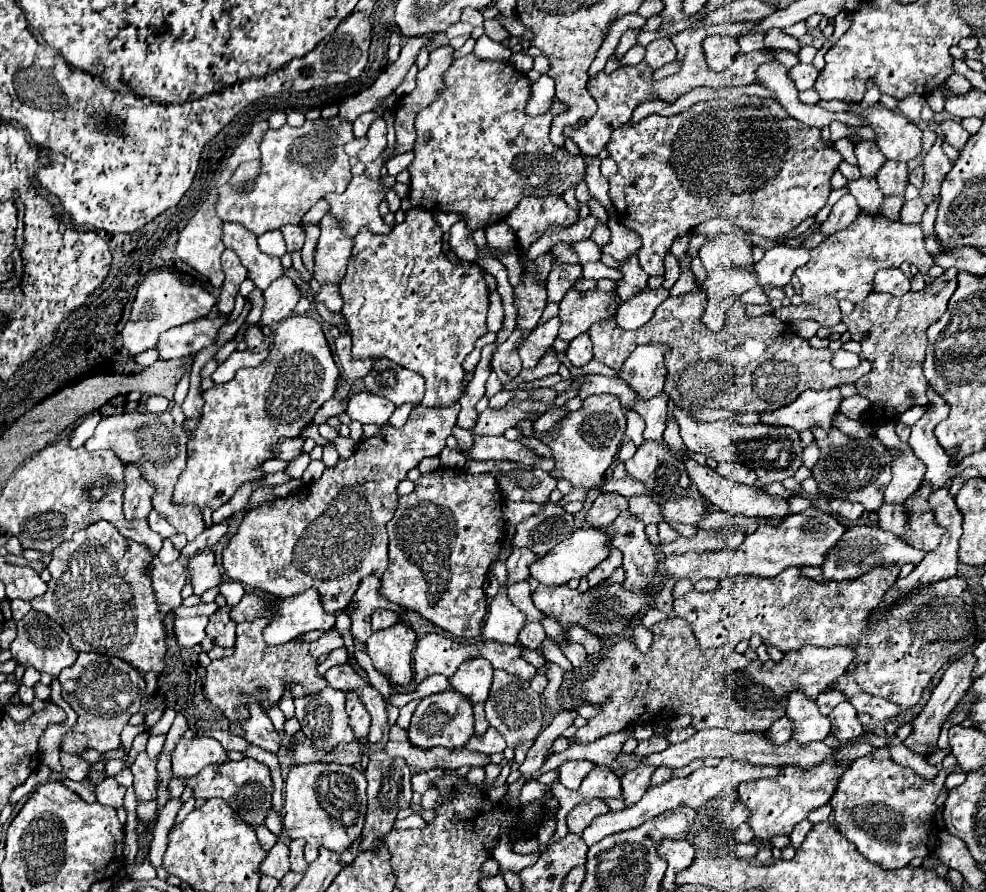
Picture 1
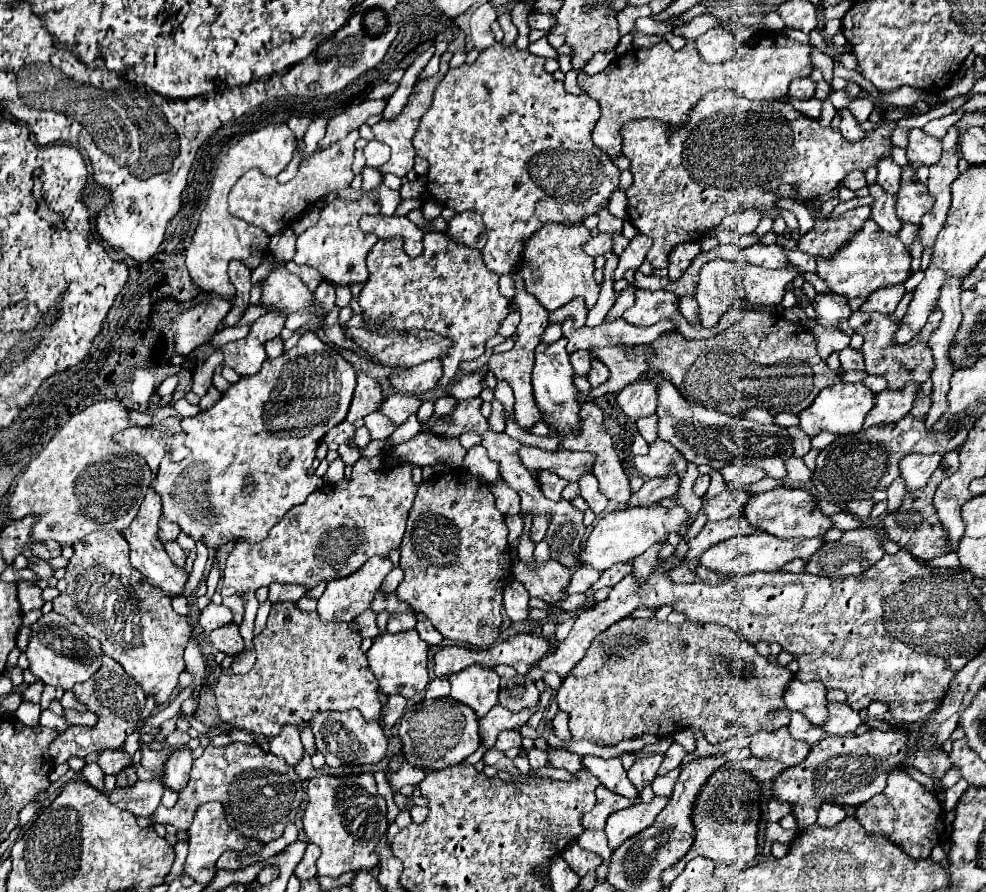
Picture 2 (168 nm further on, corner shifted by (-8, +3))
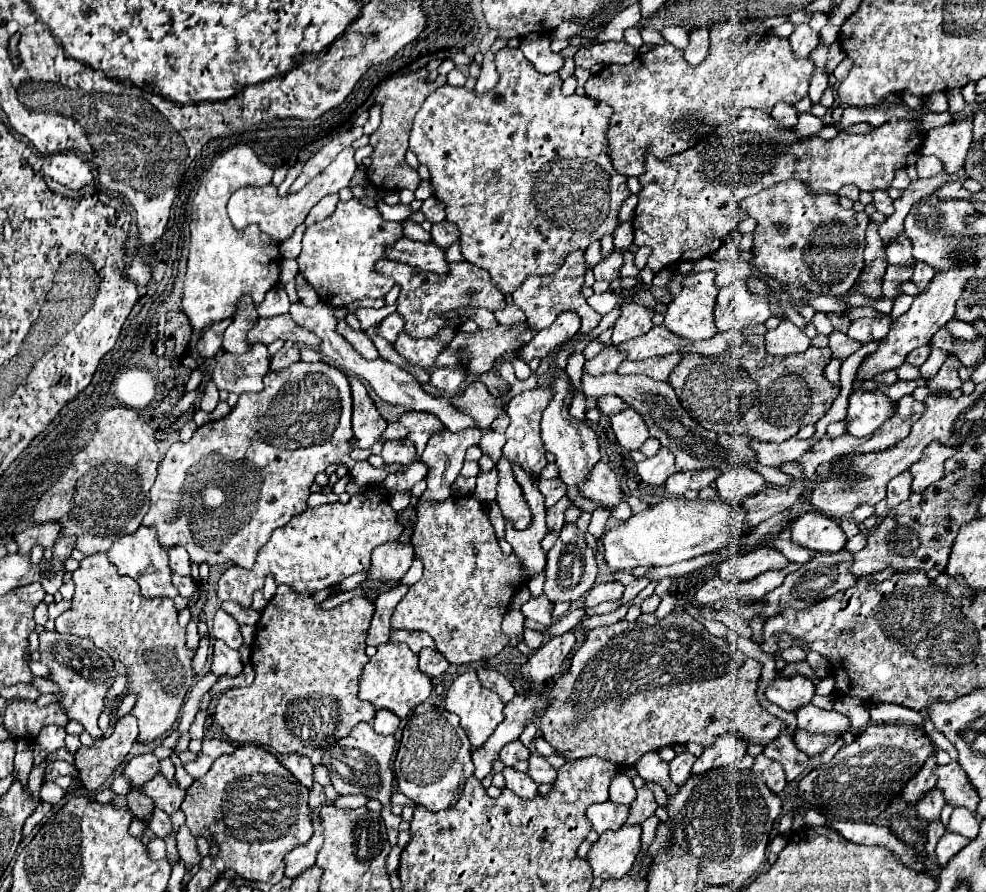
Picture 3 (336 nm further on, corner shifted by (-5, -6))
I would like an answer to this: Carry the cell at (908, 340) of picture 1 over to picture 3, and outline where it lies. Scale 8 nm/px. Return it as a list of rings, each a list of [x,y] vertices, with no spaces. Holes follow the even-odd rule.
[[[917,347],[917,349],[913,349],[913,351],[909,353],[907,363],[911,363],[911,365],[919,367],[927,357],[929,357],[929,349],[927,349],[927,347]]]

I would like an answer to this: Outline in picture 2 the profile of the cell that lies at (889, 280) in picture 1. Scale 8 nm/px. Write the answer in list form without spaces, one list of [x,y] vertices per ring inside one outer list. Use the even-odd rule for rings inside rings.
[[[896,284],[896,286],[884,286],[880,290],[876,290],[874,294],[868,296],[868,300],[862,304],[864,312],[880,312],[880,314],[892,314],[898,306],[898,302],[904,296],[904,286]]]

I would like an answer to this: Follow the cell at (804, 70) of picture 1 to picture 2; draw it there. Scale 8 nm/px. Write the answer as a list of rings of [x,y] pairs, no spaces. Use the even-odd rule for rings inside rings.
[[[802,78],[802,80],[794,80],[790,84],[790,92],[788,92],[788,98],[794,98],[794,100],[810,100],[814,96],[814,82],[810,78]]]

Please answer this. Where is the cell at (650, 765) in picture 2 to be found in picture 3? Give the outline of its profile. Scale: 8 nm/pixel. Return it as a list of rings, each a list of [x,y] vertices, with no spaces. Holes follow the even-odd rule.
[[[645,783],[641,789],[637,789],[637,797],[631,803],[631,815],[629,815],[627,823],[629,825],[631,823],[639,823],[641,825],[649,815],[655,813],[655,809],[657,809],[657,801],[653,797],[653,791]]]

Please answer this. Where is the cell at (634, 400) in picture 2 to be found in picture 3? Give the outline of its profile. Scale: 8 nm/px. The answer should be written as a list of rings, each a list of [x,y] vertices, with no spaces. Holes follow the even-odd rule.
[[[627,407],[625,411],[611,415],[611,427],[619,445],[629,451],[639,449],[643,441],[649,437],[645,421],[641,419],[641,415],[637,415],[637,411],[633,411],[633,407]]]

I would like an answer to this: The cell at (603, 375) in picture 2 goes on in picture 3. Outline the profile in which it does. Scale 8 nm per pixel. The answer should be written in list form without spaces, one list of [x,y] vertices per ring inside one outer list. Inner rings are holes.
[[[601,395],[601,397],[597,399],[597,407],[599,407],[605,415],[613,415],[613,413],[619,413],[621,409],[625,409],[627,405],[625,405],[623,399],[617,397],[617,395]]]

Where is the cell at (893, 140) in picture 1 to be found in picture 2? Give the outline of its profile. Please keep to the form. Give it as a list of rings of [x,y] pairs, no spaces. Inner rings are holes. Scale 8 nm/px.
[[[914,128],[910,130],[910,136],[908,136],[908,148],[906,148],[906,154],[908,154],[908,160],[914,164],[924,164],[924,166],[934,166],[938,160],[940,160],[940,154],[942,154],[942,146],[940,146],[940,140],[938,138],[932,138],[928,134],[924,134],[922,130]]]

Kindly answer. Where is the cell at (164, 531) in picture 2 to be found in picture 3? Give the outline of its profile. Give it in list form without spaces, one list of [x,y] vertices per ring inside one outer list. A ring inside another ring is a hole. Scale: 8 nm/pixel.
[[[165,547],[167,555],[169,555],[169,567],[173,569],[173,573],[179,575],[189,575],[189,555],[183,547]]]

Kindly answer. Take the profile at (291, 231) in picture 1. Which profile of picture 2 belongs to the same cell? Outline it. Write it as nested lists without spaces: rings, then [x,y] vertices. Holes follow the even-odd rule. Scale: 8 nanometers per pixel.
[[[366,166],[362,172],[362,198],[357,202],[348,202],[346,200],[334,200],[332,208],[326,206],[322,208],[322,218],[302,232],[296,240],[296,254],[294,262],[296,264],[306,264],[316,268],[324,280],[330,284],[340,284],[340,286],[350,286],[354,282],[366,282],[368,280],[368,268],[366,268],[366,256],[376,244],[374,234],[366,234],[359,228],[359,220],[362,214],[380,214],[380,206],[376,202],[374,190],[380,186],[382,174],[378,168]]]

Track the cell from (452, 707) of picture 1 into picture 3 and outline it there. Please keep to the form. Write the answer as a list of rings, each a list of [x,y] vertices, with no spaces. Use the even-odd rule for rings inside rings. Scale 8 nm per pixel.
[[[417,707],[403,727],[401,745],[393,765],[399,791],[417,805],[425,805],[431,811],[451,807],[461,793],[461,783],[465,783],[465,779],[473,773],[471,743],[459,725],[457,715],[447,709],[429,709],[421,713],[421,707]]]

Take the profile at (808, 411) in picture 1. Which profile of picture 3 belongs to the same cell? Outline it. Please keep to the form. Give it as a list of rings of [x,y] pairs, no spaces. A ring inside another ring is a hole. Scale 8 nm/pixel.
[[[857,391],[849,397],[847,433],[855,437],[871,435],[881,423],[895,413],[893,401],[881,391]]]

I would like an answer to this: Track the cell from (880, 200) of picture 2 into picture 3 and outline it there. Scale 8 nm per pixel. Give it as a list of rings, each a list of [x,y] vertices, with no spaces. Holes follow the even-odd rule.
[[[905,233],[887,243],[887,263],[891,265],[911,265],[915,263],[911,255],[911,243]]]

